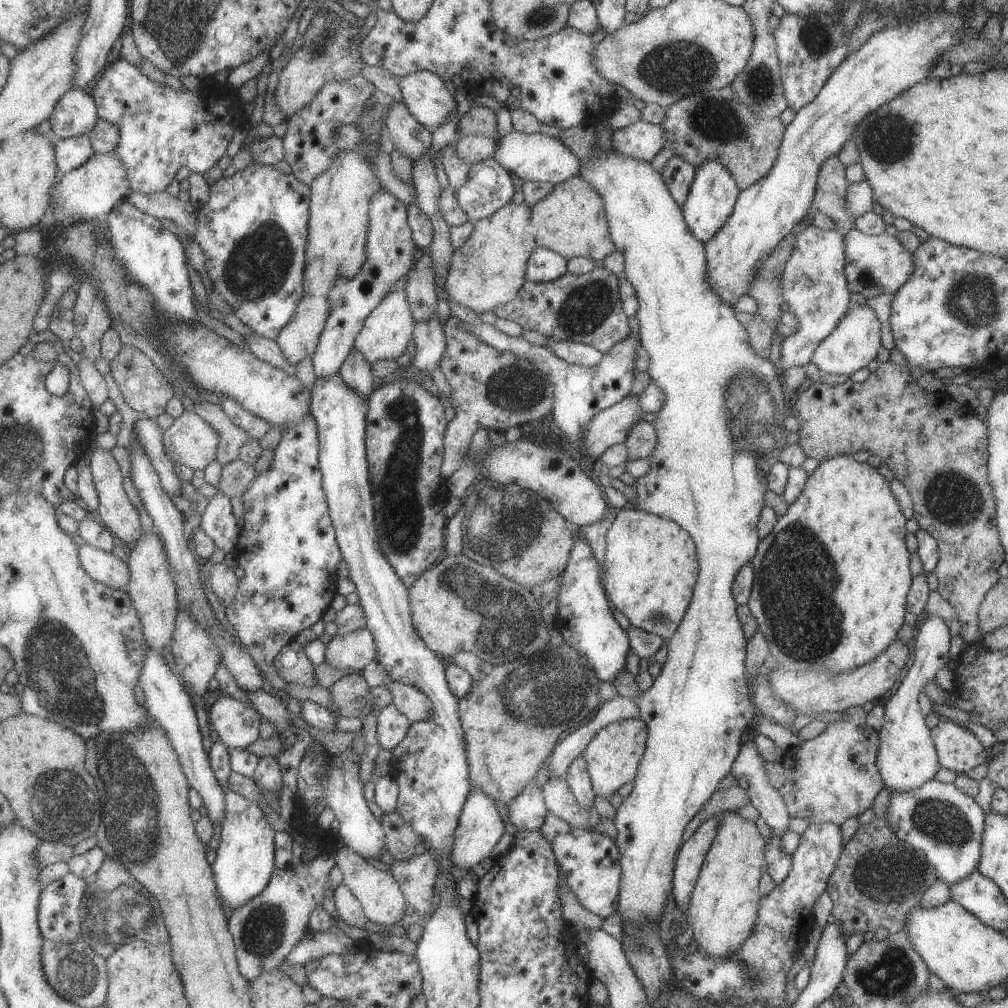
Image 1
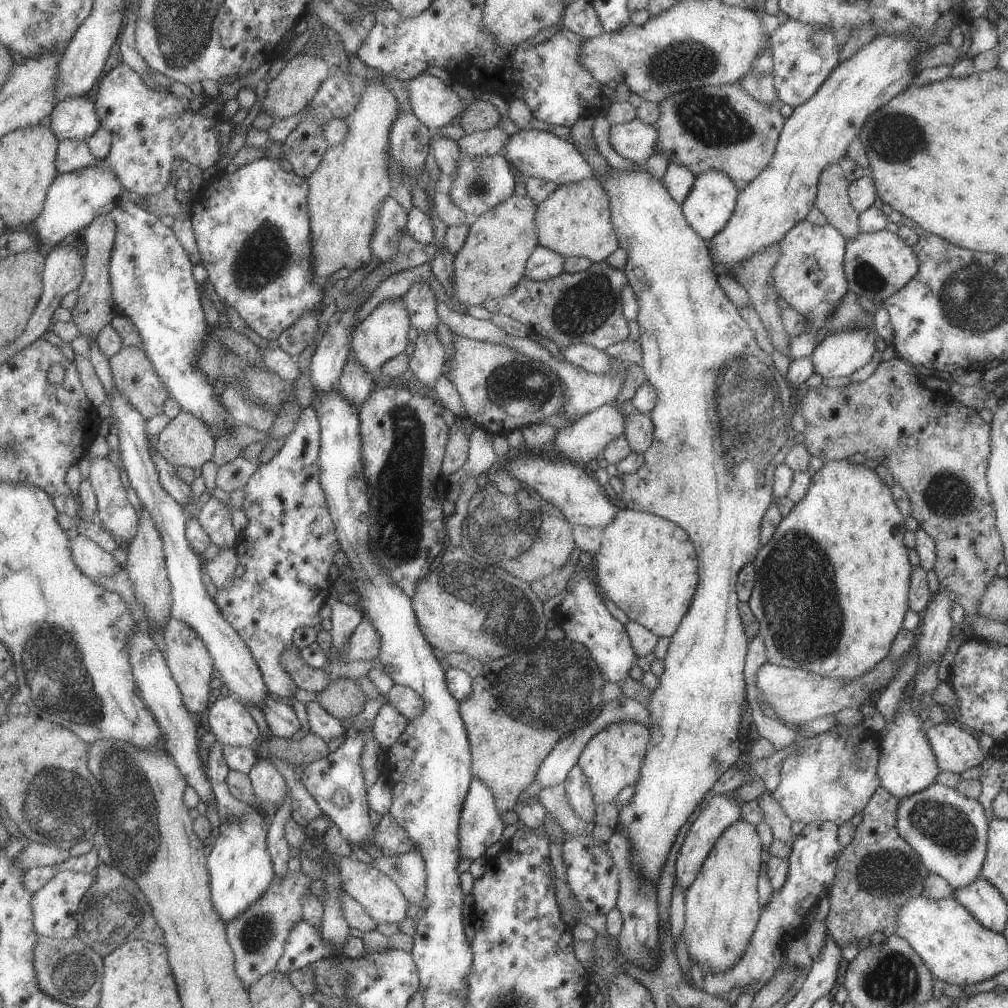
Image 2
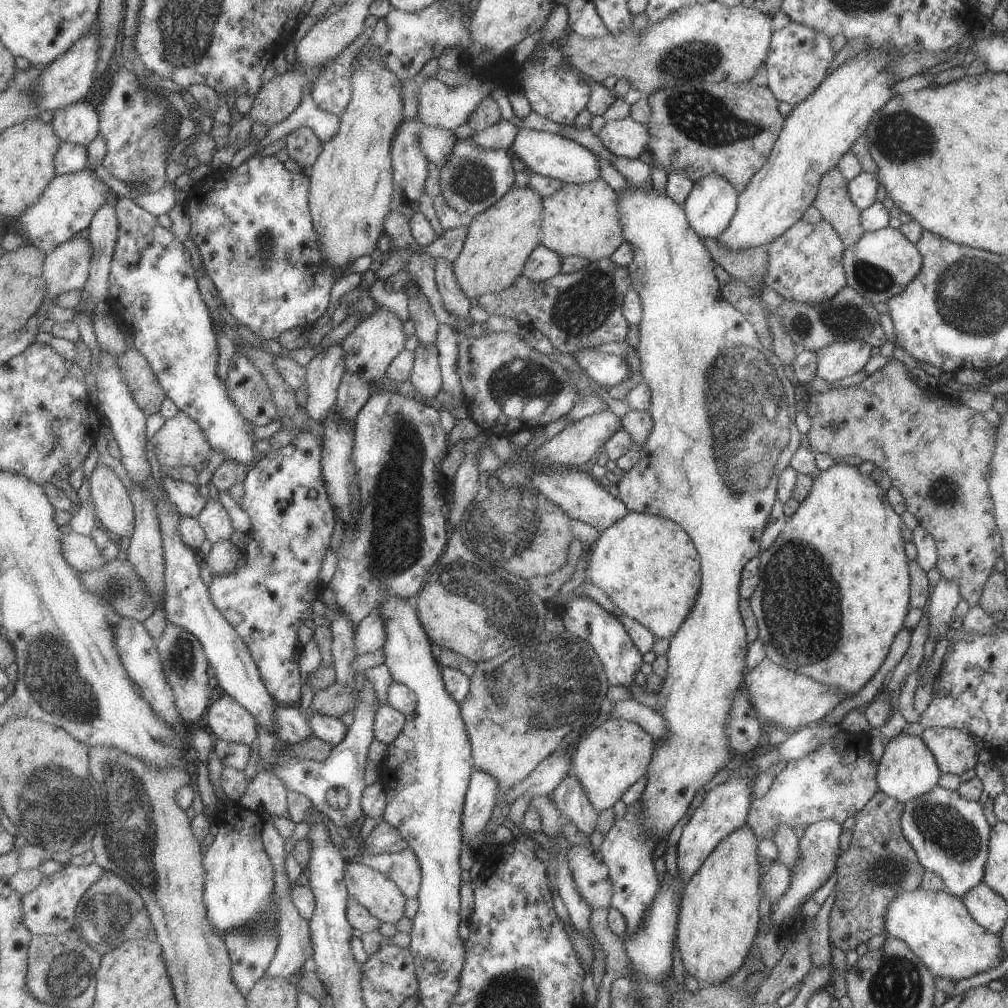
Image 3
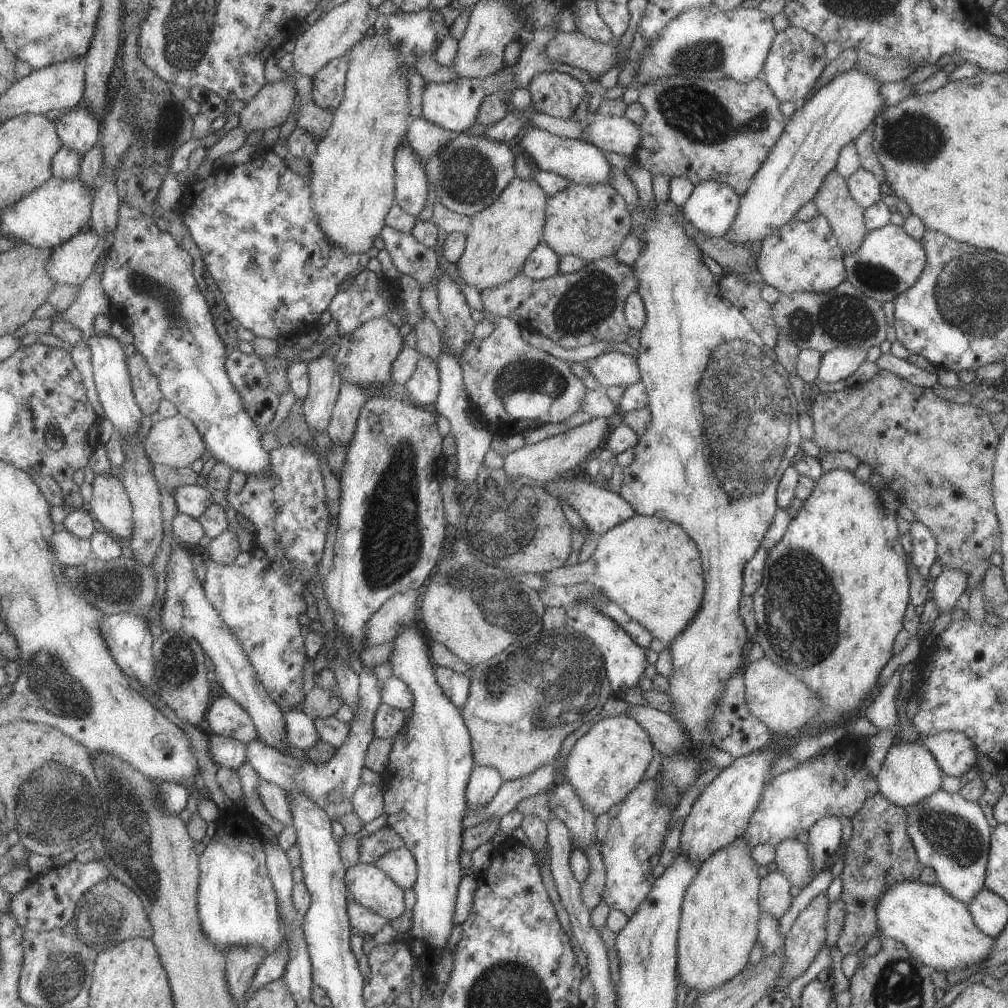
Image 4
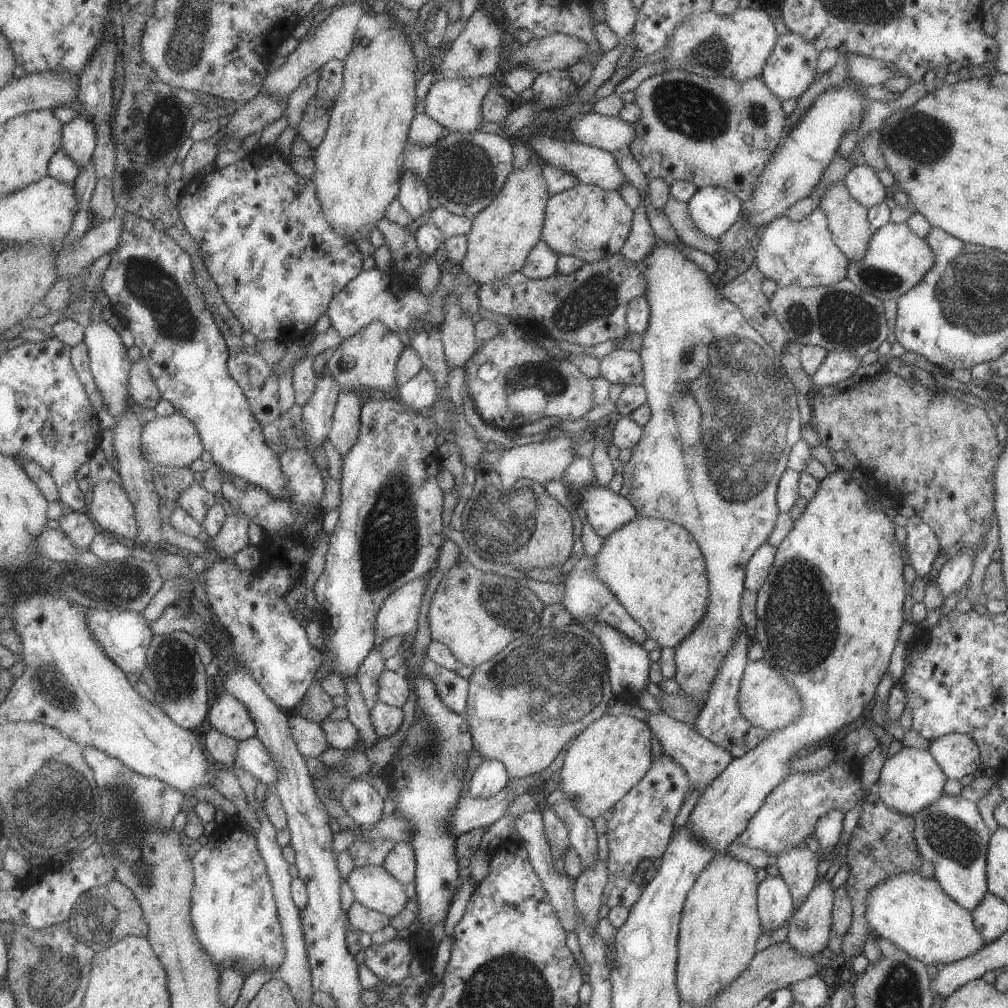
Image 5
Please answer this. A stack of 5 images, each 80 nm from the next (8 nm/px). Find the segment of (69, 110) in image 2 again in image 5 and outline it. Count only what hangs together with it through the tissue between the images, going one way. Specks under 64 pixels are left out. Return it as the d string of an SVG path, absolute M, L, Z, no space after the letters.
M83 113L78 114L72 121L64 124L64 149L84 171L93 162L94 152L98 145L96 124Z

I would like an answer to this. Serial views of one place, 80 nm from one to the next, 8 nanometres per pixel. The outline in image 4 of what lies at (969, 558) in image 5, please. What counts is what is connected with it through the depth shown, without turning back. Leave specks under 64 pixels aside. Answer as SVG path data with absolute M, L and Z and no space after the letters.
M943 568L942 572L934 580L930 598L935 603L938 615L949 610L955 610L955 602L961 593L966 590L966 574L960 570Z

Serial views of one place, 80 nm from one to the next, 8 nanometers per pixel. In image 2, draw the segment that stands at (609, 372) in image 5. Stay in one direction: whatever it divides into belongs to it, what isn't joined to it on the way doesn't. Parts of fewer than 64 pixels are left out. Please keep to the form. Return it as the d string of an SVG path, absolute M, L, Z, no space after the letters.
M586 344L569 345L559 349L559 352L565 362L595 375L605 374L613 360L606 351Z

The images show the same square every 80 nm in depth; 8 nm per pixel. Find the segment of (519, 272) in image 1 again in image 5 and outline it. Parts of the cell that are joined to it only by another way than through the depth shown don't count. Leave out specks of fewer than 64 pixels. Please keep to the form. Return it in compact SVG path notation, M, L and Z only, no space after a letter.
M531 156L526 168L510 172L501 192L472 218L471 228L466 234L466 253L461 266L473 283L481 286L501 280L526 264L527 253L541 239L548 198L540 163L535 157Z

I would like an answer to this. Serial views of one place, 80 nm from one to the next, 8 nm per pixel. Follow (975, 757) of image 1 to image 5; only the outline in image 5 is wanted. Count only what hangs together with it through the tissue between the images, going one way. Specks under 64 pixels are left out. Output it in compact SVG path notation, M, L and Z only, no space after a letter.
M949 733L929 741L928 749L947 779L980 771L981 760L977 745L963 733Z

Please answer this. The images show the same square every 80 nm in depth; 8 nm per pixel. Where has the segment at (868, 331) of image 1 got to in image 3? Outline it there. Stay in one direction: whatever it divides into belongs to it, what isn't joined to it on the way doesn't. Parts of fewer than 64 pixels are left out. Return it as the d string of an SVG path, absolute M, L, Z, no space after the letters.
M864 340L835 341L817 349L816 375L823 382L833 382L855 374L870 359L869 346Z

